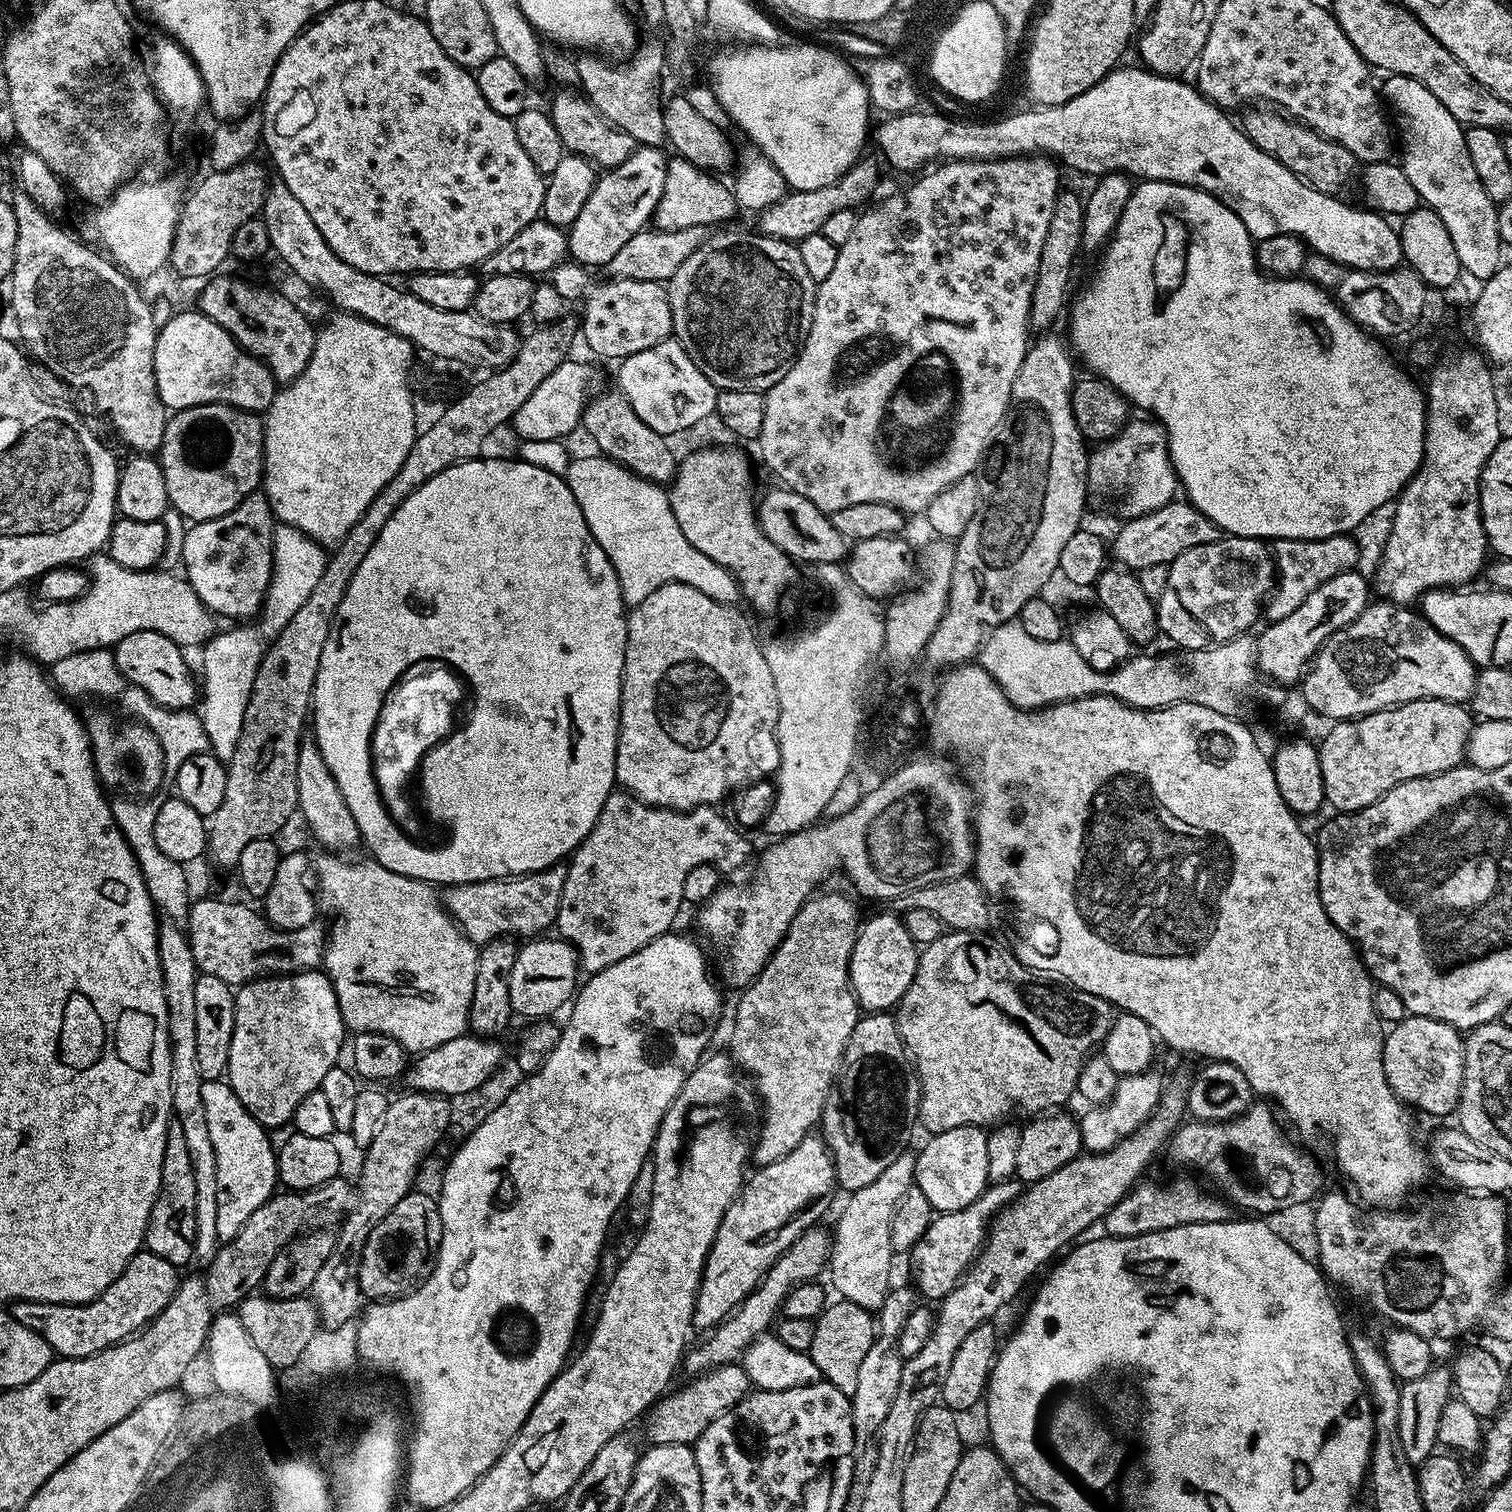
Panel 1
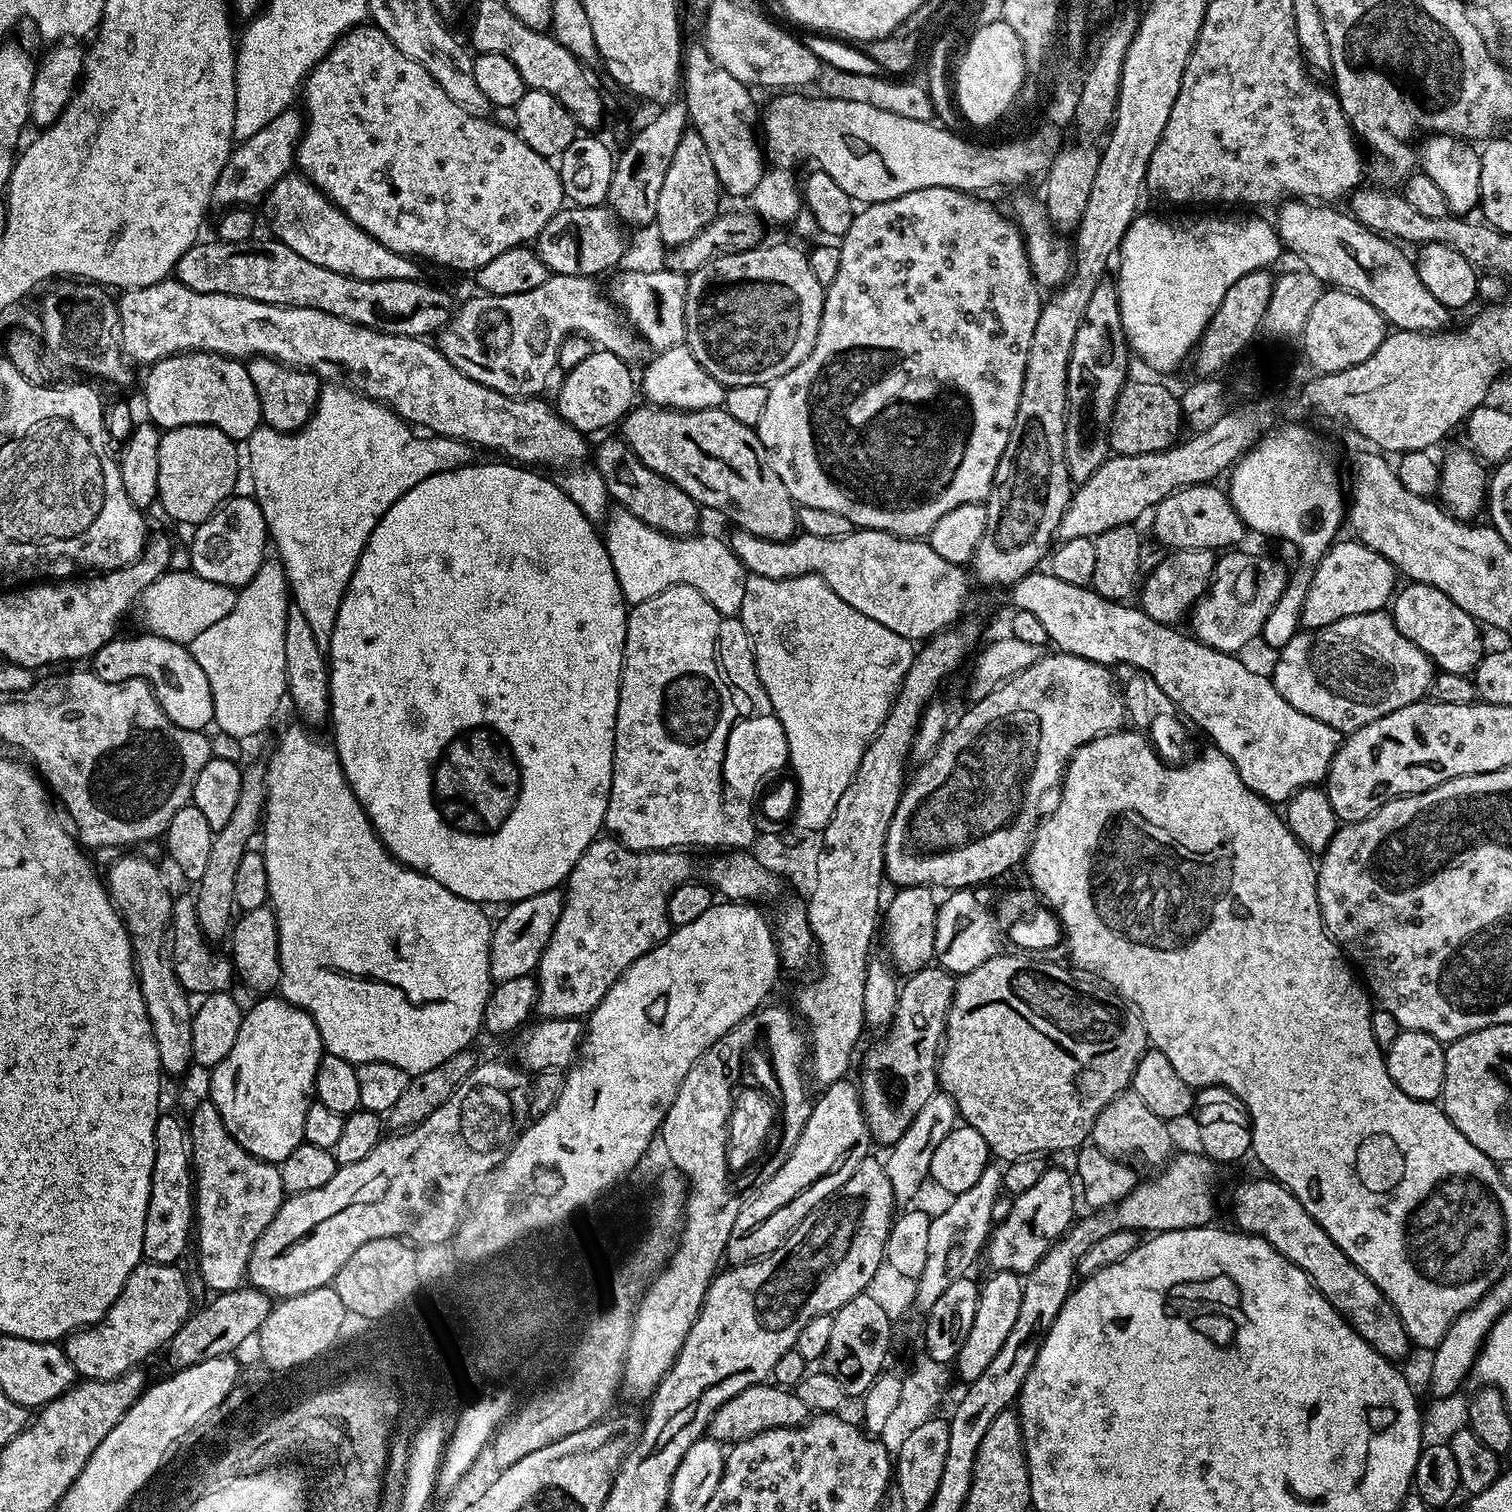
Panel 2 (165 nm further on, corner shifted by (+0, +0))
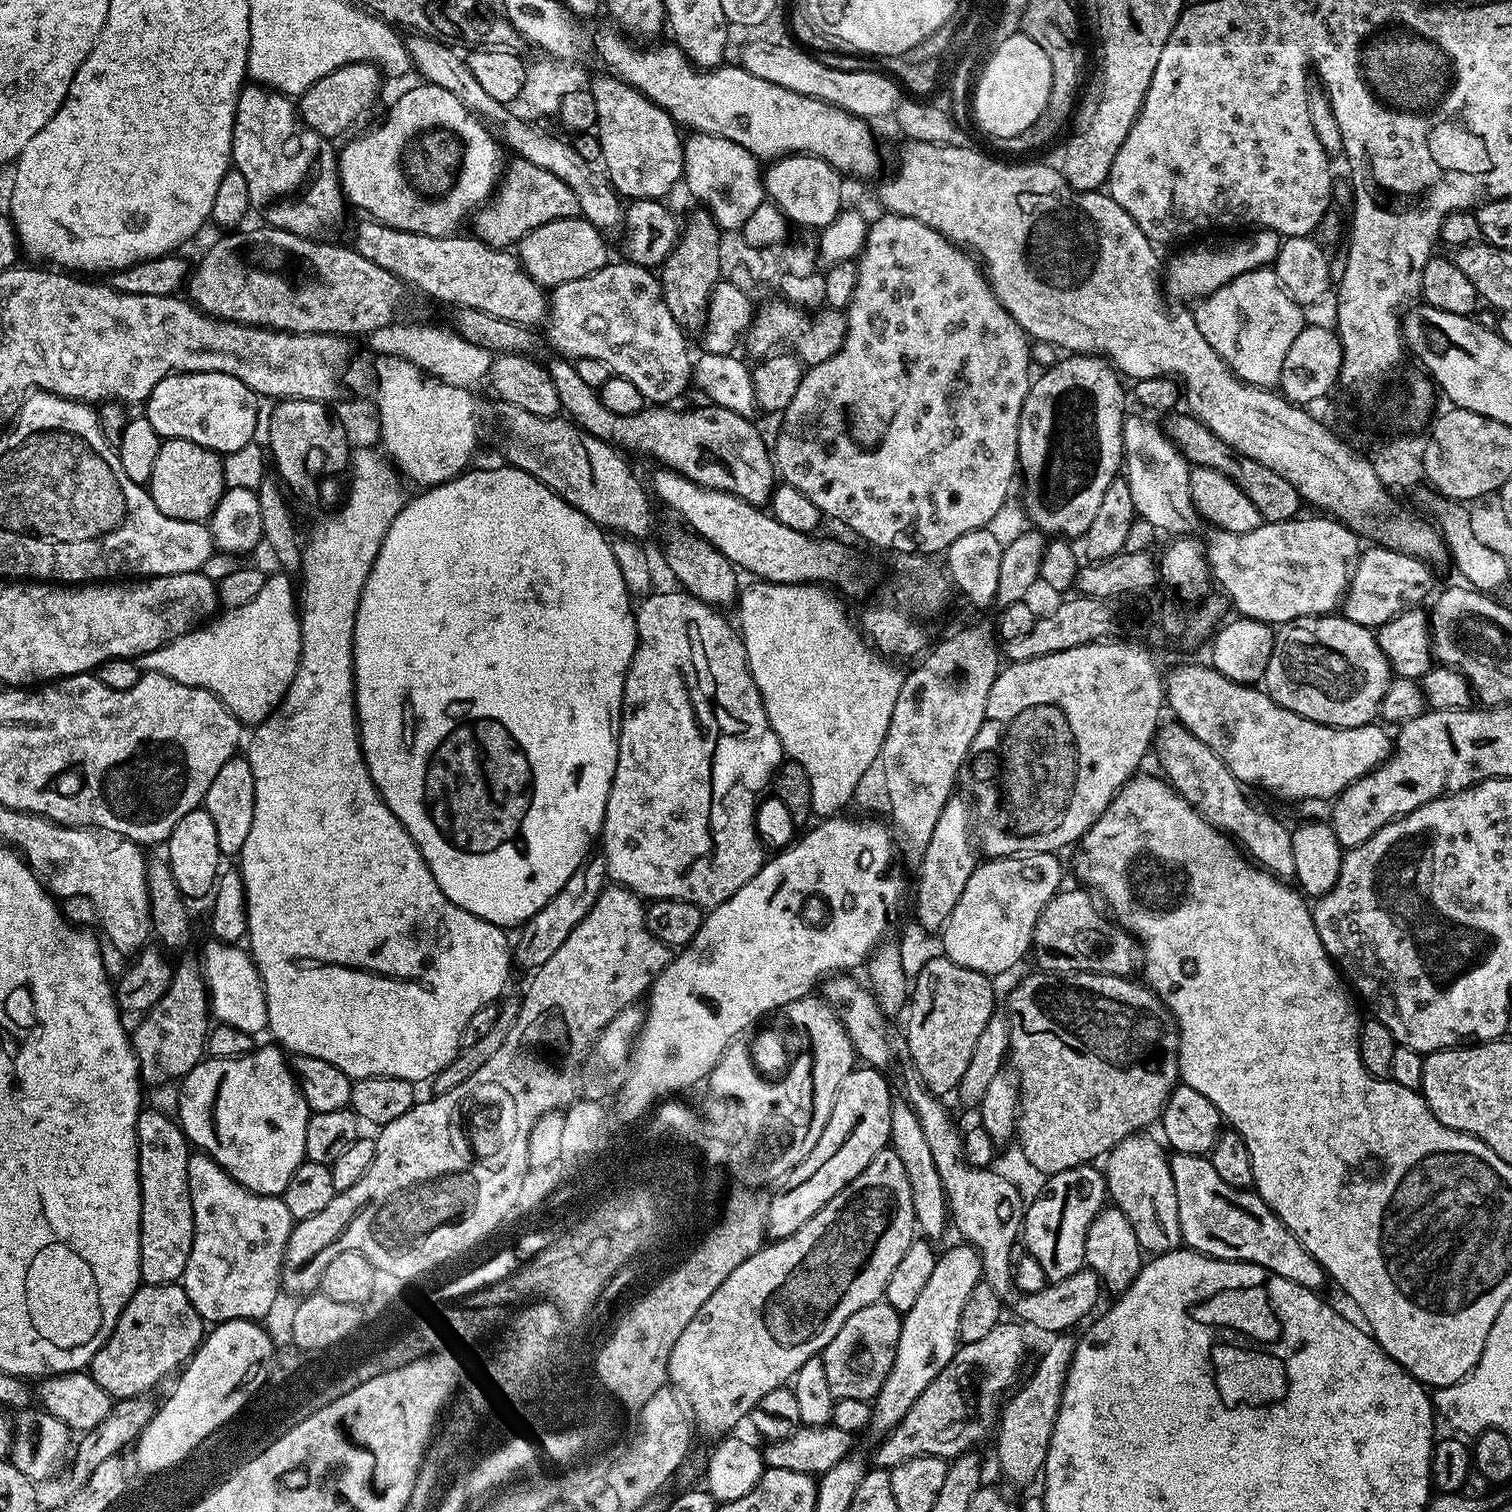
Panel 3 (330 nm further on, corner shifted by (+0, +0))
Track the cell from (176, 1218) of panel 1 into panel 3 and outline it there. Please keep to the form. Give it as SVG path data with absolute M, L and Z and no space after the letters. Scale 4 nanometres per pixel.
M145 1107L136 1123L140 1163L140 1279L146 1284L175 1284L183 1281L190 1246L194 1242L194 1214L188 1185L190 1145L175 1119L156 1108Z

